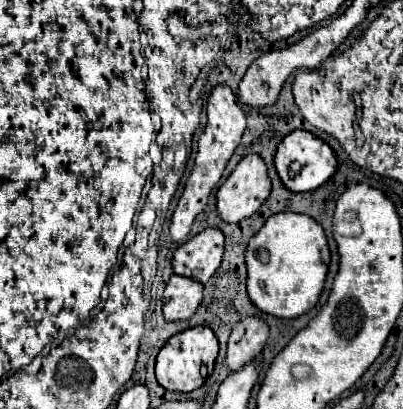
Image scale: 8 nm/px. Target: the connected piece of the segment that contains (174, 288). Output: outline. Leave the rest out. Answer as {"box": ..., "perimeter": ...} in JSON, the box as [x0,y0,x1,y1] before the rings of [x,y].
{"box":[164,275,204,321],"perimeter":[[[172,275],[166,289],[164,289],[164,317],[166,321],[182,321],[196,313],[198,305],[202,303],[204,285],[200,281],[192,281],[188,277]]]}

